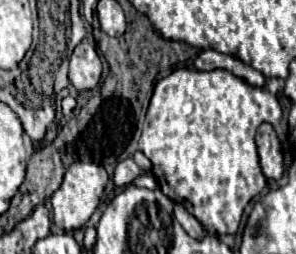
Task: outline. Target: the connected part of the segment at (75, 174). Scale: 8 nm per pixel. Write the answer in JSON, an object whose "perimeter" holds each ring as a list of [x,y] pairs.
{"perimeter":[[[75,161],[65,178],[63,178],[63,184],[57,188],[57,192],[51,196],[51,206],[53,206],[53,222],[55,226],[59,226],[61,230],[79,230],[81,226],[85,226],[89,222],[89,218],[93,216],[93,212],[97,210],[99,206],[99,200],[101,200],[101,194],[105,190],[105,184],[107,184],[109,176],[105,172],[103,166],[94,162]]]}

